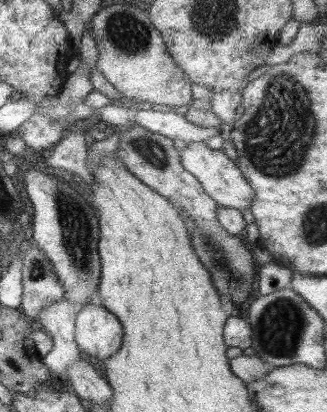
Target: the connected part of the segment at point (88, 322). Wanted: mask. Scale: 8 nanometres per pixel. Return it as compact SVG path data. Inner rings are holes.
M87 303L76 313L74 341L81 351L104 361L122 345L121 325L101 305Z

